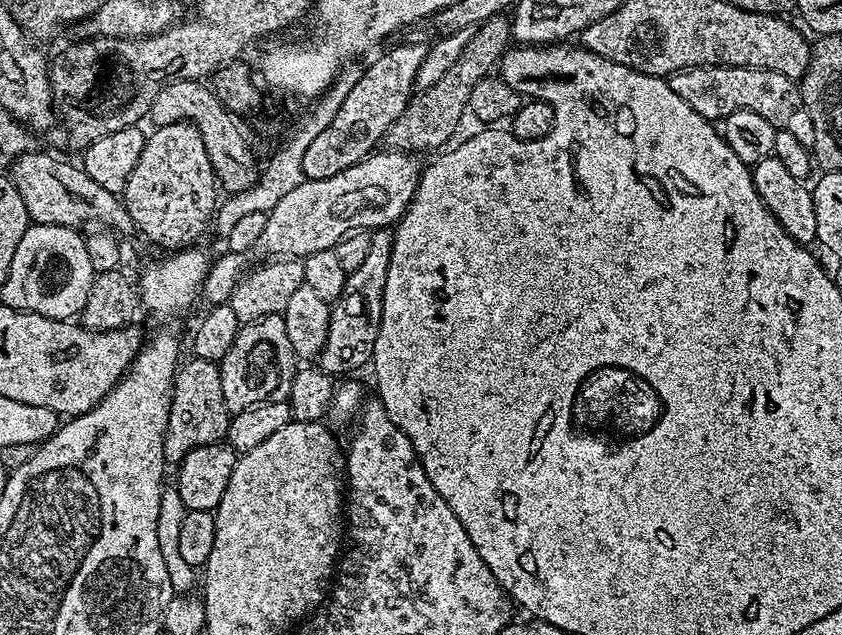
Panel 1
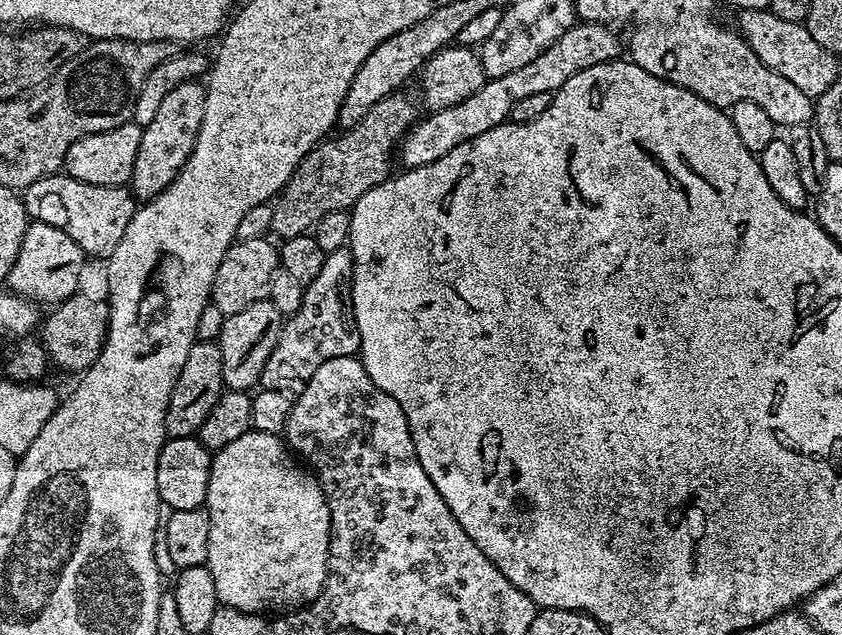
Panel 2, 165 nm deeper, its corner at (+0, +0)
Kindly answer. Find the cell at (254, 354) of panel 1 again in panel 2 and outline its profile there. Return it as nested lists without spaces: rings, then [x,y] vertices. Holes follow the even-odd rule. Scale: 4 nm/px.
[[[269,299],[254,302],[238,310],[238,314],[230,314],[224,318],[218,343],[222,350],[222,378],[227,391],[248,392],[259,385],[262,366],[266,366],[266,358],[270,358],[270,354],[274,354],[274,346],[278,346],[284,321],[285,317],[281,316]]]

